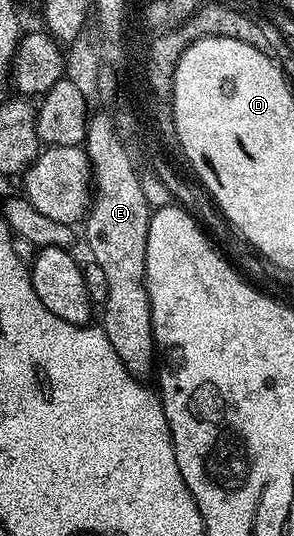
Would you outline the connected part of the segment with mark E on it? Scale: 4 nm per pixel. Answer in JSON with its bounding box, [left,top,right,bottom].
[82,111,158,378]

